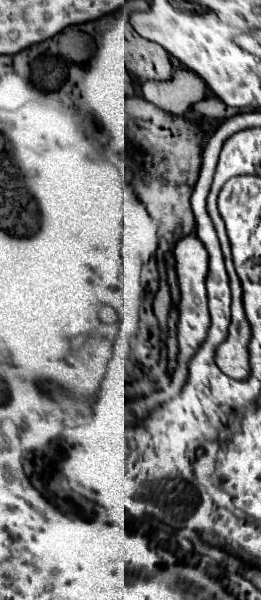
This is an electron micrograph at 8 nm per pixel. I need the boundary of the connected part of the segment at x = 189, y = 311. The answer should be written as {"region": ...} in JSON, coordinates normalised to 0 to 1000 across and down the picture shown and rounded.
{"region":[[[720,390],[720,393],[682,400],[682,407],[667,413],[667,427],[674,427],[674,453],[682,453],[682,470],[690,470],[690,483],[697,483],[697,500],[682,503],[682,520],[690,520],[682,573],[690,573],[690,587],[682,587],[682,610],[674,610],[667,623],[659,623],[659,637],[713,637],[720,603],[751,590],[766,573],[782,570],[782,563],[797,557],[797,547],[805,547],[797,493],[789,493],[797,420],[789,420],[782,407],[759,400],[751,390]]]}

